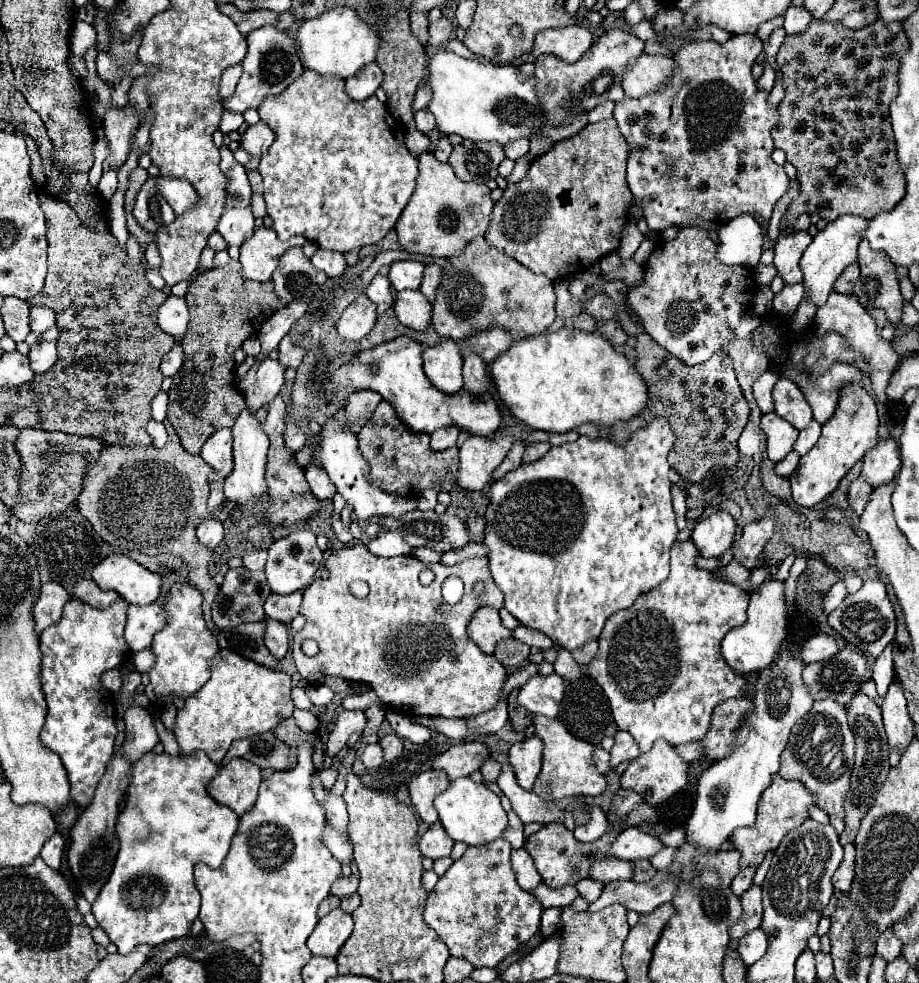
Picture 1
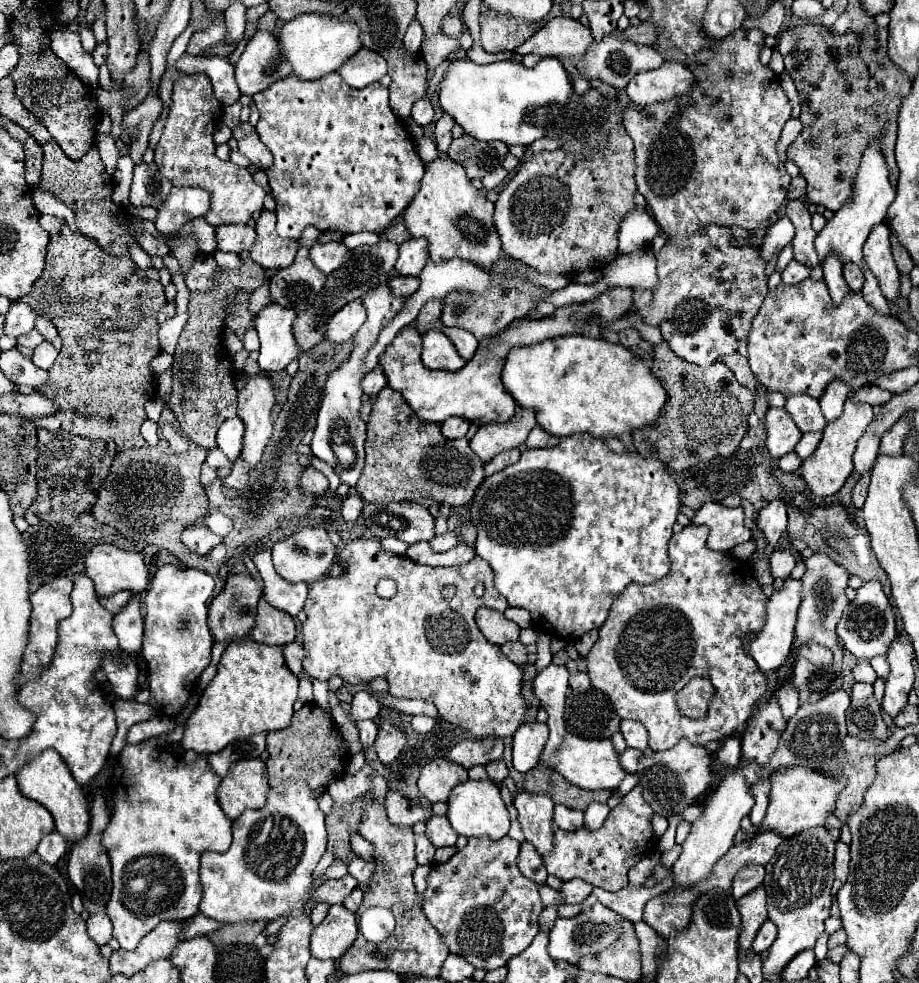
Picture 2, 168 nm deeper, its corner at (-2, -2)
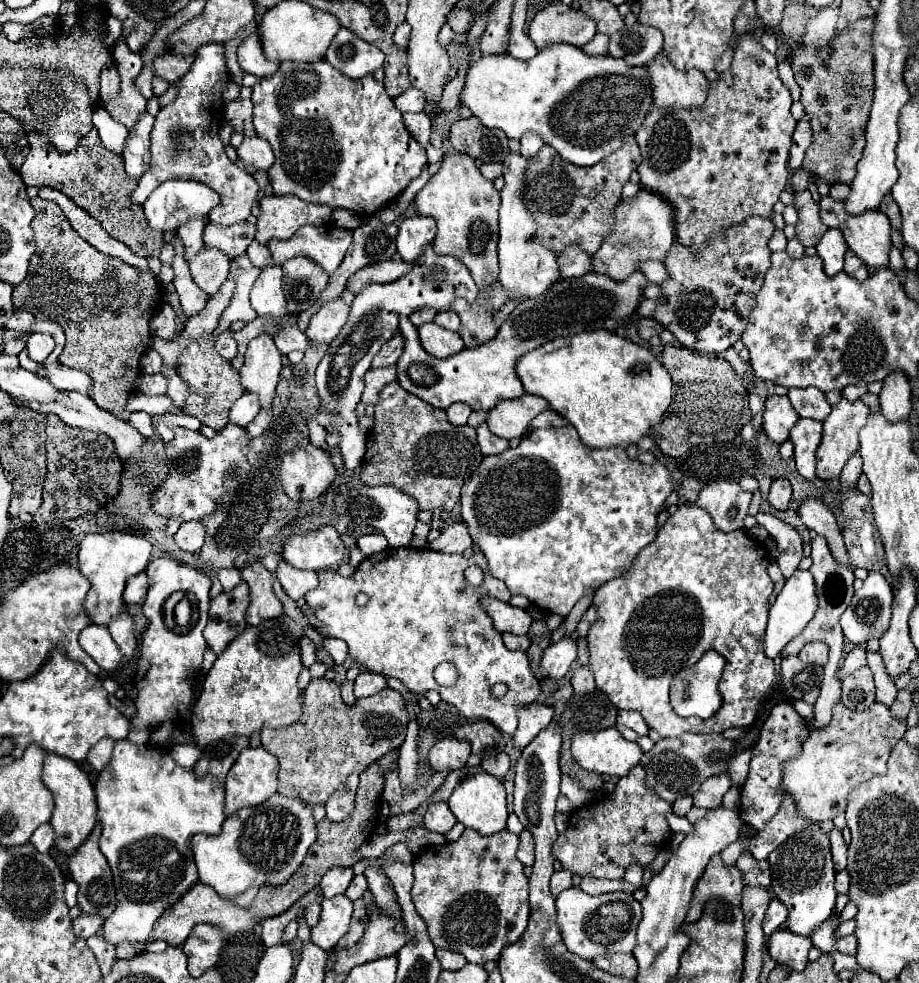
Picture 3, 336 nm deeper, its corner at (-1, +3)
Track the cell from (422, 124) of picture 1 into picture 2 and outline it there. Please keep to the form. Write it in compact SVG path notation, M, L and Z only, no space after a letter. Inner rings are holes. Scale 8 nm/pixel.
M424 97L420 101L414 103L412 107L412 119L420 125L420 127L428 127L434 119L434 109L432 109L432 103Z

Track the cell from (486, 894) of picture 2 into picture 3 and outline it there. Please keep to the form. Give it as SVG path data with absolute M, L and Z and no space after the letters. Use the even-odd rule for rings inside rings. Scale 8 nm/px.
M465 828L465 832L455 842L445 844L429 844L413 862L413 888L411 898L419 912L419 916L425 920L429 938L435 944L435 948L447 948L453 952L463 954L473 964L485 964L489 960L497 960L503 946L517 942L519 936L527 928L529 920L529 882L523 874L523 864L517 860L517 834L511 834L509 830L495 832L491 836L481 836L471 828Z

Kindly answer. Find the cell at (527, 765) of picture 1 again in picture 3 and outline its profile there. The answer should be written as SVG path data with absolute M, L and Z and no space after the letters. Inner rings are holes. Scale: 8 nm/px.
M539 702L521 704L517 706L517 716L519 716L519 728L513 740L515 740L515 748L523 750L543 728L549 726L553 718L553 708Z

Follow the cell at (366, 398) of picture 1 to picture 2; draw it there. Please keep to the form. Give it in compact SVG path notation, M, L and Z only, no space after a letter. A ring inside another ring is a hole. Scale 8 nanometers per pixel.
M376 367L374 371L370 371L364 379L362 379L362 391L366 395L378 395L386 385L386 379L384 379L384 373L380 371L380 367Z

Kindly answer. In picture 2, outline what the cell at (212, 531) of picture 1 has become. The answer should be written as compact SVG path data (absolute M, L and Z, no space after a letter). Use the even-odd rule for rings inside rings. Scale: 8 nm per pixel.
M188 527L182 533L182 543L198 555L206 555L212 547L222 543L222 537L212 533L208 527Z

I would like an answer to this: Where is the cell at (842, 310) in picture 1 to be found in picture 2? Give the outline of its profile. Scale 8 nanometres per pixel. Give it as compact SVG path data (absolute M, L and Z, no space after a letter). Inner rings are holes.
M826 259L826 261L822 263L822 267L824 267L824 281L826 281L826 285L828 285L832 303L838 307L838 305L844 301L844 297L848 295L848 291L850 291L850 289L846 287L846 283L844 283L842 267L840 267L840 263L836 263L836 259Z

